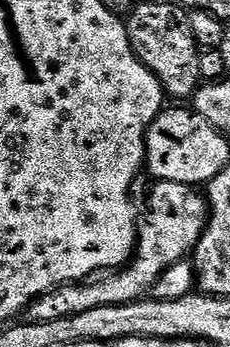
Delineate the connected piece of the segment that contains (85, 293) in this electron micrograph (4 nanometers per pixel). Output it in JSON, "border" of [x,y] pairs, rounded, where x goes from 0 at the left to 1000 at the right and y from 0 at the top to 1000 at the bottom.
{"border":[[[687,522],[670,533],[639,591],[617,591],[613,631],[604,634],[604,697],[587,706],[587,735],[570,741],[565,761],[452,793],[443,801],[400,804],[391,813],[339,818],[278,818],[270,830],[235,830],[139,865],[109,902],[117,922],[143,928],[235,928],[243,916],[300,916],[300,905],[357,905],[365,893],[422,893],[422,882],[509,882],[557,876],[583,865],[626,862],[670,833],[674,818],[726,778],[752,769],[774,749],[800,746],[817,732],[843,729],[874,674],[900,660],[909,602],[887,556],[852,548],[835,533],[787,524]]]}

